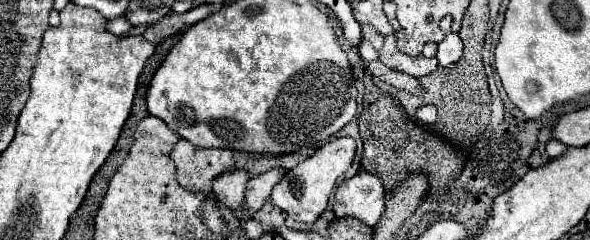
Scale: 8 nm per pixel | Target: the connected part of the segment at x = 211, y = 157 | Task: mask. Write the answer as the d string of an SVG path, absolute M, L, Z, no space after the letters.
M179 139L171 151L177 167L177 183L193 193L211 193L213 177L237 169L235 153L229 149L195 149L189 141Z

